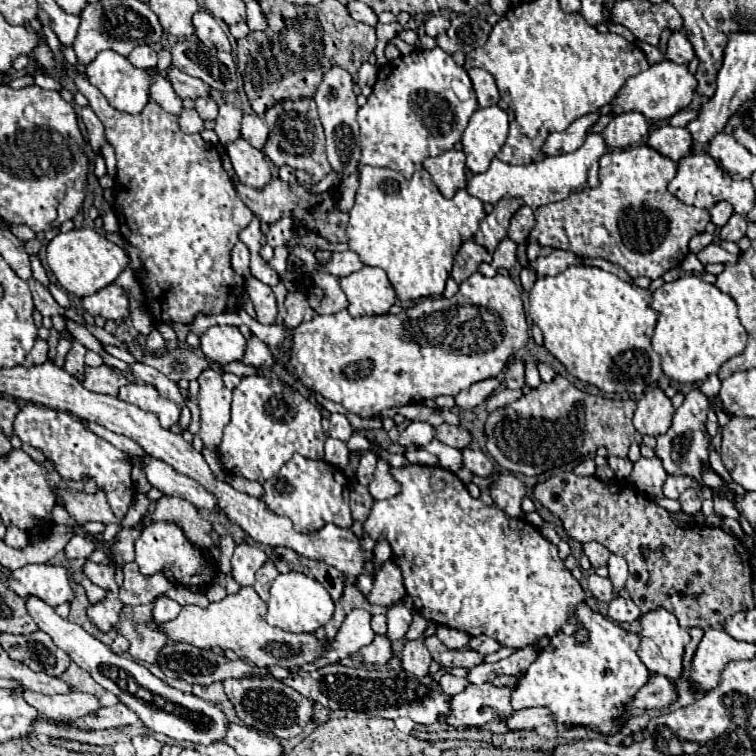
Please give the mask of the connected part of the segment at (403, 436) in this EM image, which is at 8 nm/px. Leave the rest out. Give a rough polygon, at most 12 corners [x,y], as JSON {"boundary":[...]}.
{"boundary":[[410,423],[398,435],[404,449],[426,447],[434,439],[428,423]]}

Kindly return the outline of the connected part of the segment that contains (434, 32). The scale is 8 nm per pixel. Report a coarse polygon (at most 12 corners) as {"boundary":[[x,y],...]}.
{"boundary":[[432,15],[424,23],[430,37],[438,37],[448,31],[448,21],[442,15]]}

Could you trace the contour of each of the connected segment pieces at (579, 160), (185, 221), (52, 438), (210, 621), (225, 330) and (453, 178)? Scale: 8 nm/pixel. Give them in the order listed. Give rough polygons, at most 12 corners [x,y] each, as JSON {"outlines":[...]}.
{"outlines":[[[590,133],[572,153],[532,165],[494,159],[468,193],[496,205],[520,197],[532,209],[598,185],[608,151]],[[68,73],[116,151],[158,323],[240,309],[252,211],[214,145]],[[28,403],[14,433],[66,479],[94,477],[118,519],[136,493],[120,449]],[[254,587],[158,623],[172,641],[258,667],[314,661],[330,641],[264,619]],[[210,327],[200,337],[208,361],[242,361],[246,339],[238,327]],[[450,149],[424,161],[448,199],[466,189],[466,155]]]}

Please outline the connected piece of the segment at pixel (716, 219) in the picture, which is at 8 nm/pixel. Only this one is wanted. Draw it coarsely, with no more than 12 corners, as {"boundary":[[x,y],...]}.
{"boundary":[[720,201],[710,209],[712,223],[724,227],[734,209],[728,201]]}

